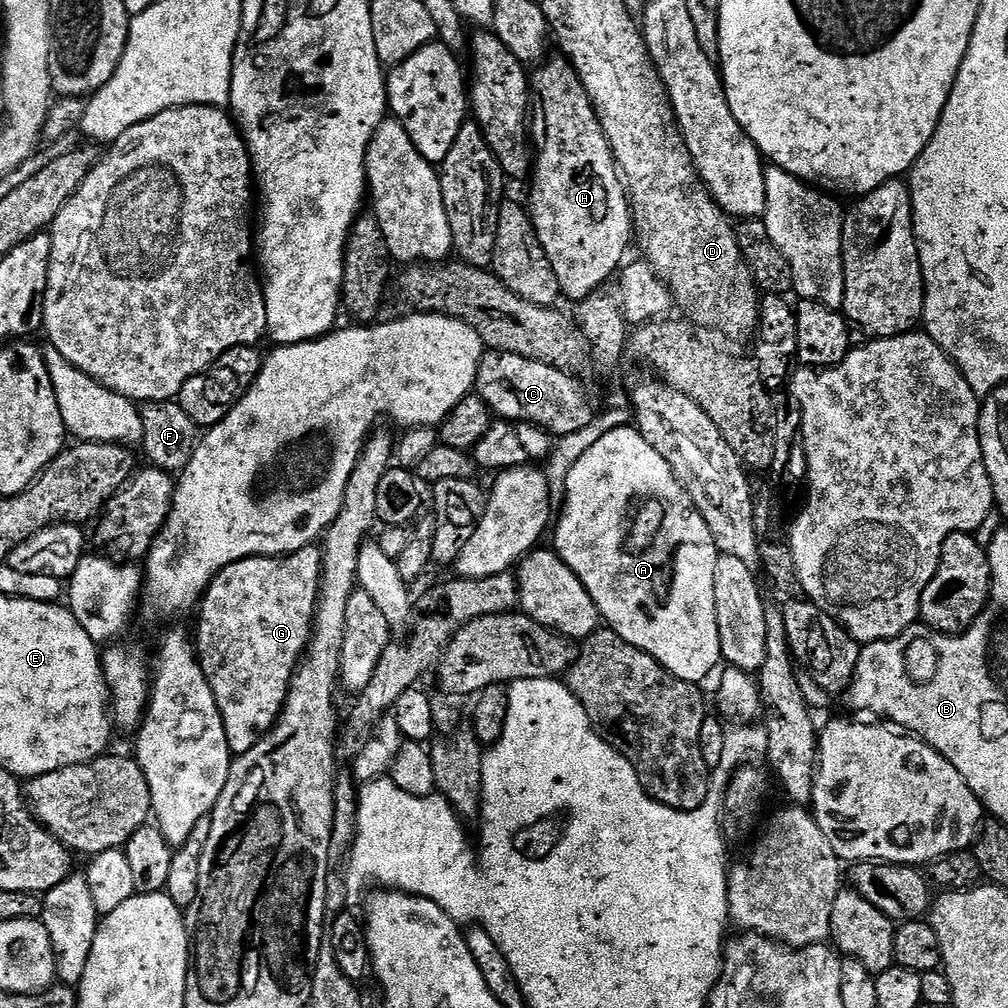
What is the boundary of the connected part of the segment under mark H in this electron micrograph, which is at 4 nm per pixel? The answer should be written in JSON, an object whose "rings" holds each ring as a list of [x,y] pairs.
{"rings":[[[559,59],[541,63],[530,76],[530,140],[534,145],[530,211],[542,250],[558,274],[561,293],[579,302],[617,275],[628,243],[633,243],[634,229],[624,181],[594,106],[571,62]]]}

